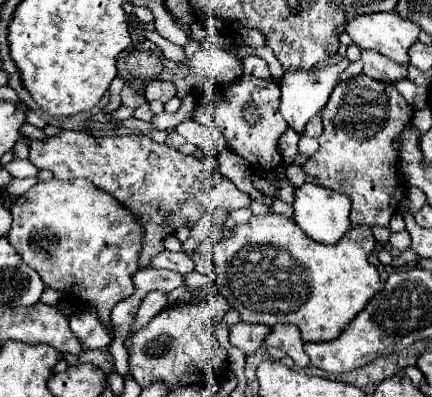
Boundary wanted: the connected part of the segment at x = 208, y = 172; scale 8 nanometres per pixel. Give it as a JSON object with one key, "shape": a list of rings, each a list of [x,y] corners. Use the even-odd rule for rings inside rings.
{"shape":[[[60,131],[46,139],[22,137],[28,141],[28,159],[38,169],[52,171],[56,179],[88,179],[102,191],[108,191],[108,195],[116,197],[118,203],[124,203],[124,207],[140,219],[140,225],[144,227],[140,267],[148,267],[150,259],[164,251],[162,239],[168,233],[176,233],[178,227],[194,225],[218,207],[234,211],[252,203],[246,193],[218,173],[214,159],[182,155],[176,149],[154,143],[148,135],[96,139],[88,133]]]}

